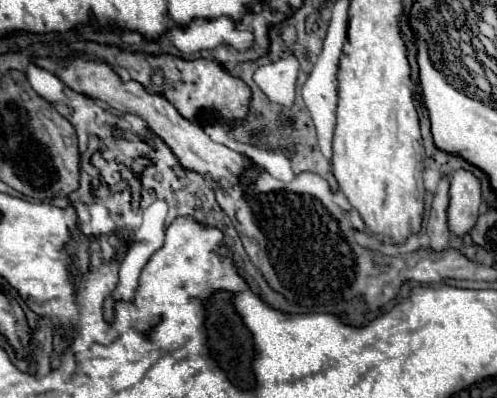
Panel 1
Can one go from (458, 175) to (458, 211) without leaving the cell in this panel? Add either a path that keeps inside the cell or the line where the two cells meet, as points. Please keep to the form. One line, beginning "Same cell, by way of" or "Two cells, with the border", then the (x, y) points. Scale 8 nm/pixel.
Same cell, by way of (455, 193)

